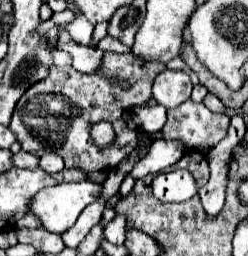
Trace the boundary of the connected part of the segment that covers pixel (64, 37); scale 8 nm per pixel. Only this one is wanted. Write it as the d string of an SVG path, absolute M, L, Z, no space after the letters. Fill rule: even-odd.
M60 30L58 34L58 44L60 50L66 50L70 56L72 56L72 66L78 70L78 72L90 72L94 74L98 70L98 66L102 64L102 50L94 50L94 48L86 48L86 46L80 46L76 44L70 34L66 30Z

